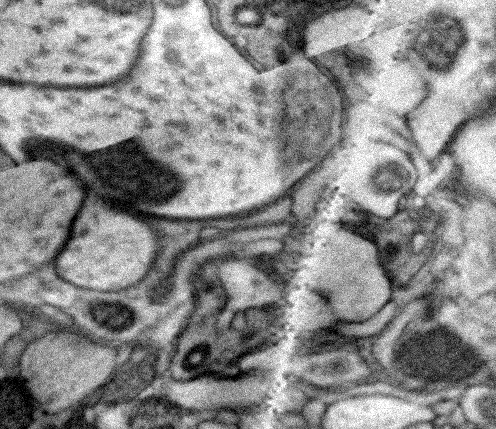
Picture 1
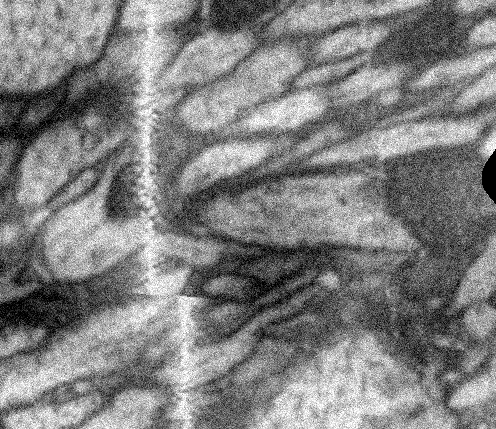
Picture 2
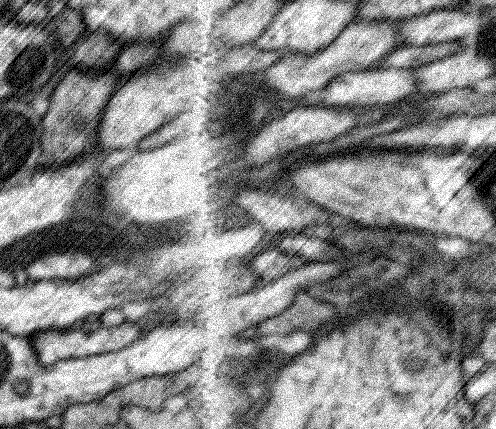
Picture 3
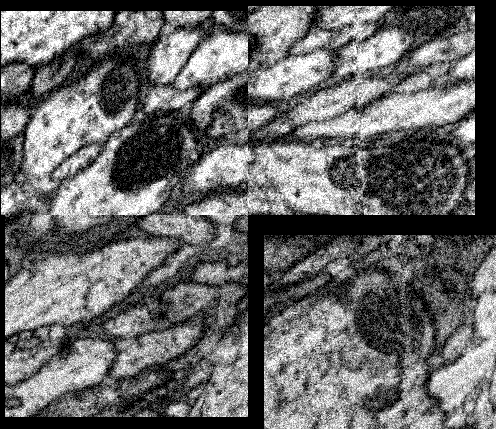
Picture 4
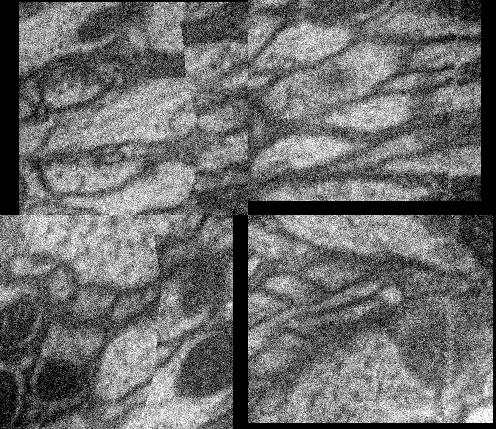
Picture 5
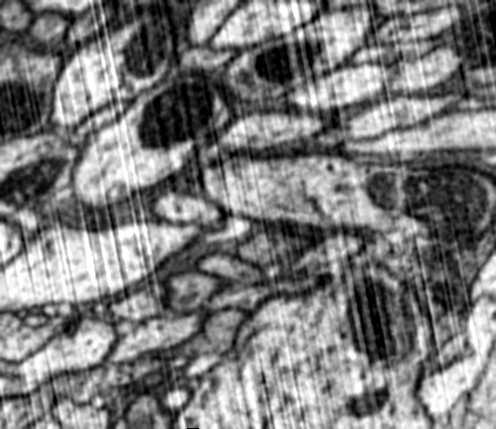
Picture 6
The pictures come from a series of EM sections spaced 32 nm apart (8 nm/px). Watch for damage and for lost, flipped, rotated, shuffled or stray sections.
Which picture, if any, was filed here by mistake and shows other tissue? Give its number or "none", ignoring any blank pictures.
1

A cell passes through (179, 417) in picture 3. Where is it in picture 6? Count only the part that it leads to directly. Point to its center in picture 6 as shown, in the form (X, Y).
(93, 424)

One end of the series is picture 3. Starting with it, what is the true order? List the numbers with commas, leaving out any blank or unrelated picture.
3, 2, 5, 4, 6

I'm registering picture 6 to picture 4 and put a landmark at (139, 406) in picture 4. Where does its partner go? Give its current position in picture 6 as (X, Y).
(141, 390)

